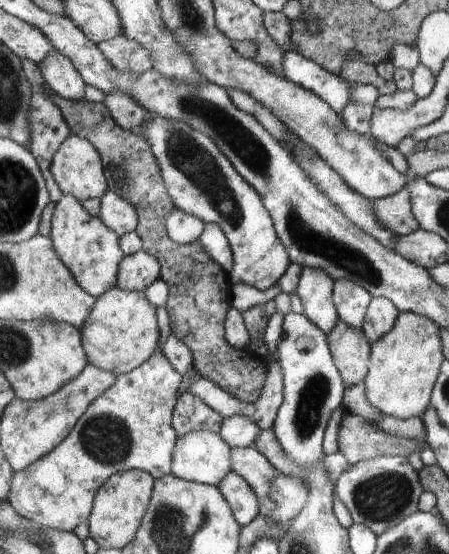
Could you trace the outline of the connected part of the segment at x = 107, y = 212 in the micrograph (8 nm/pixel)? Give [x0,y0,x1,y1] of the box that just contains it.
[98,191,139,237]

